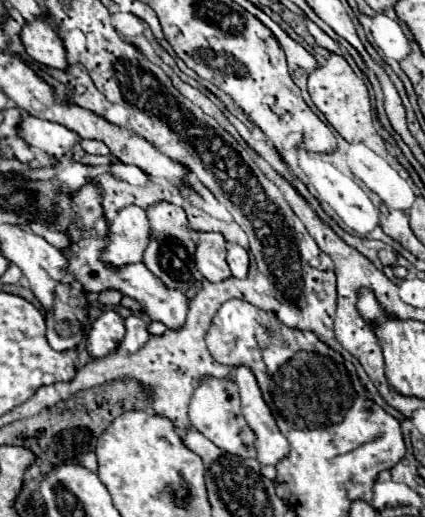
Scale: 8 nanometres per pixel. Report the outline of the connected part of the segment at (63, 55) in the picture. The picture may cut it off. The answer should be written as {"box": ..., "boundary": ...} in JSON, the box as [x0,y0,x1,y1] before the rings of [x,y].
{"box":[21,18,67,70],"boundary":[[[37,18],[33,22],[27,22],[21,30],[21,40],[25,46],[25,52],[39,64],[45,64],[49,68],[67,70],[67,52],[57,36],[57,32],[51,28],[49,22],[43,18]]]}

